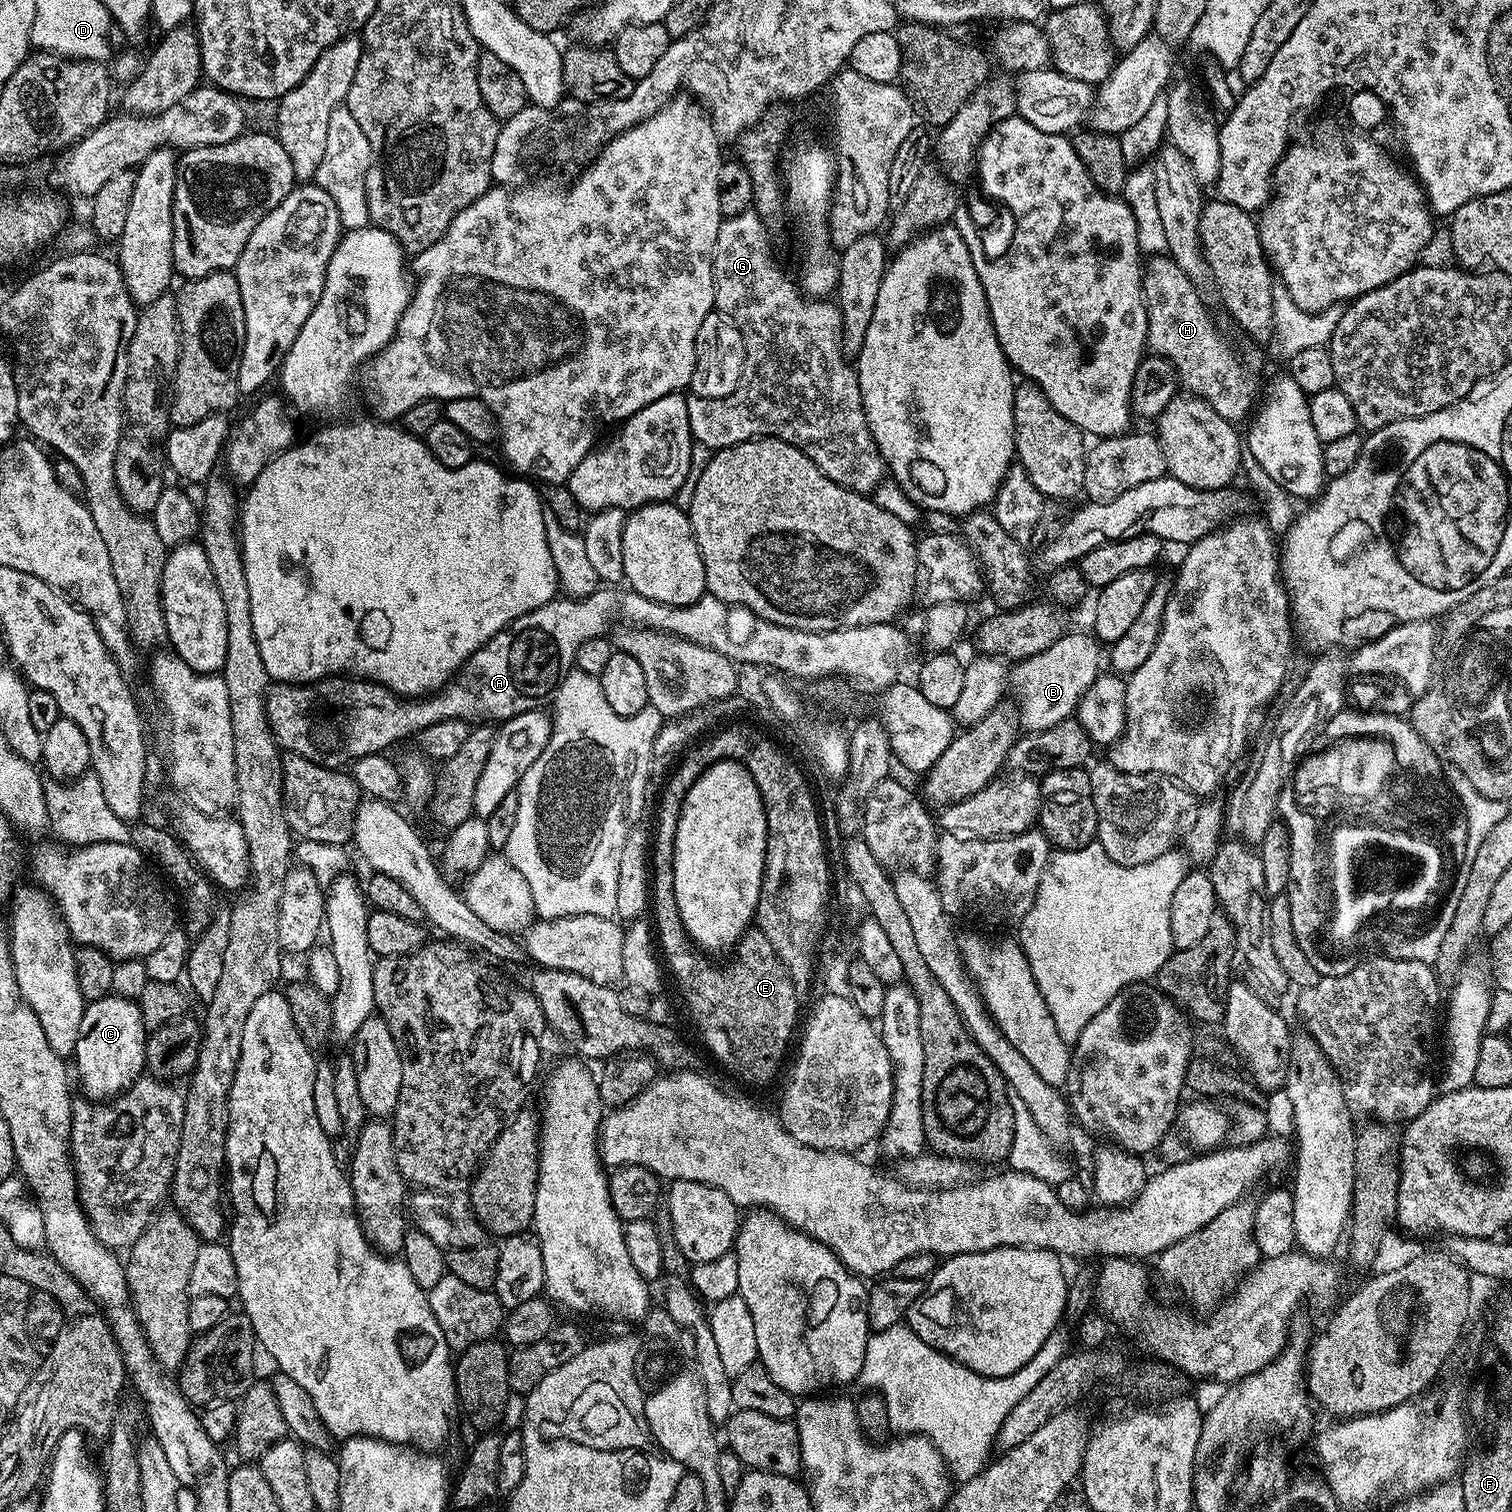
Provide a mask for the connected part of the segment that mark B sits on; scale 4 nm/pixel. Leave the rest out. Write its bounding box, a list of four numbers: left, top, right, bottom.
[1008,631,1101,733]

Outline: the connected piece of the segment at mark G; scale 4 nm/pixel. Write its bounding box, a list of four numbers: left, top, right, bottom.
[688,210,886,494]

